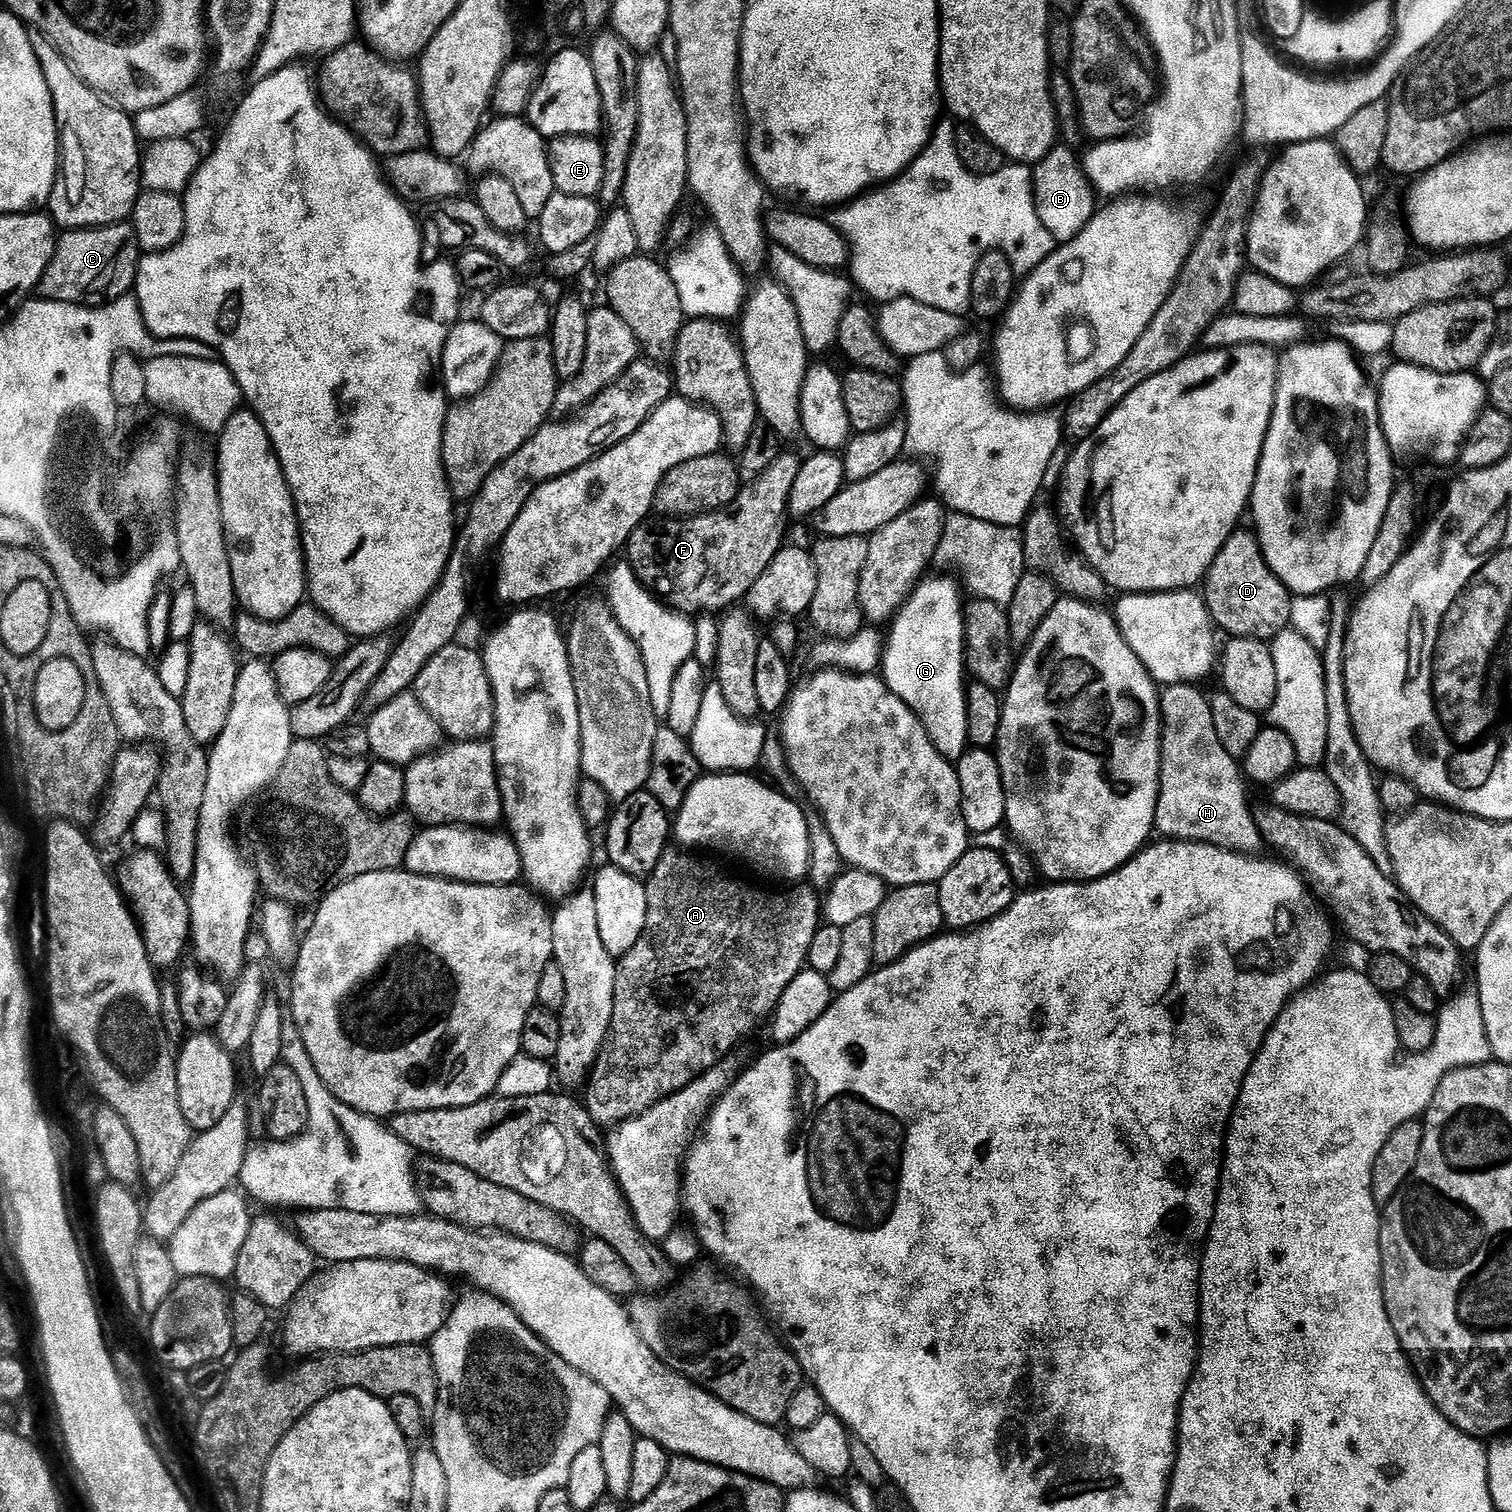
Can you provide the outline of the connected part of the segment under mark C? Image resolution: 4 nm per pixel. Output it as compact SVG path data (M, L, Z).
M131 223L105 224L102 228L77 228L63 233L56 241L56 253L52 256L50 266L44 271L38 285L41 297L50 300L61 300L64 304L84 304L91 296L104 296L116 284L116 279L124 272L124 267L137 259L138 245L136 232Z

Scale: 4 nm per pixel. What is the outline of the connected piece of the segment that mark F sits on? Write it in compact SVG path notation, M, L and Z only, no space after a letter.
M788 450L781 451L778 458L757 480L749 480L741 487L734 502L726 510L705 512L702 516L683 518L652 518L640 524L626 545L627 563L631 564L635 579L647 586L667 607L685 614L701 612L720 614L745 599L748 591L779 554L784 539L784 515L790 512L790 497L798 470L802 463Z

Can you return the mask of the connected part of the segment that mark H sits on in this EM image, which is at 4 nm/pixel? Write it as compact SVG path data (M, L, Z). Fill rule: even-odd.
M1195 683L1178 684L1165 687L1160 692L1160 722L1162 731L1160 734L1160 797L1156 803L1156 826L1155 831L1161 832L1161 837L1170 840L1197 840L1199 844L1213 844L1219 848L1225 848L1227 852L1243 852L1252 854L1257 851L1256 847L1261 847L1262 837L1260 835L1260 825L1257 817L1252 816L1252 808L1248 805L1248 792L1244 789L1246 785L1246 777L1242 771L1241 765L1238 763L1237 757L1226 754L1226 746L1222 746L1222 742L1218 742L1218 730L1214 730L1214 714L1210 714L1210 699L1207 695L1203 696L1199 692L1200 689Z

